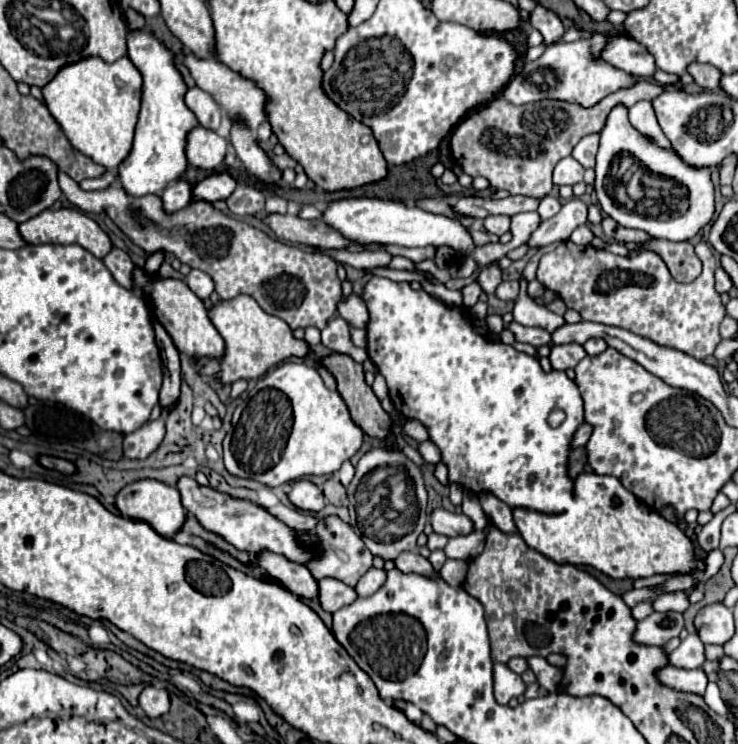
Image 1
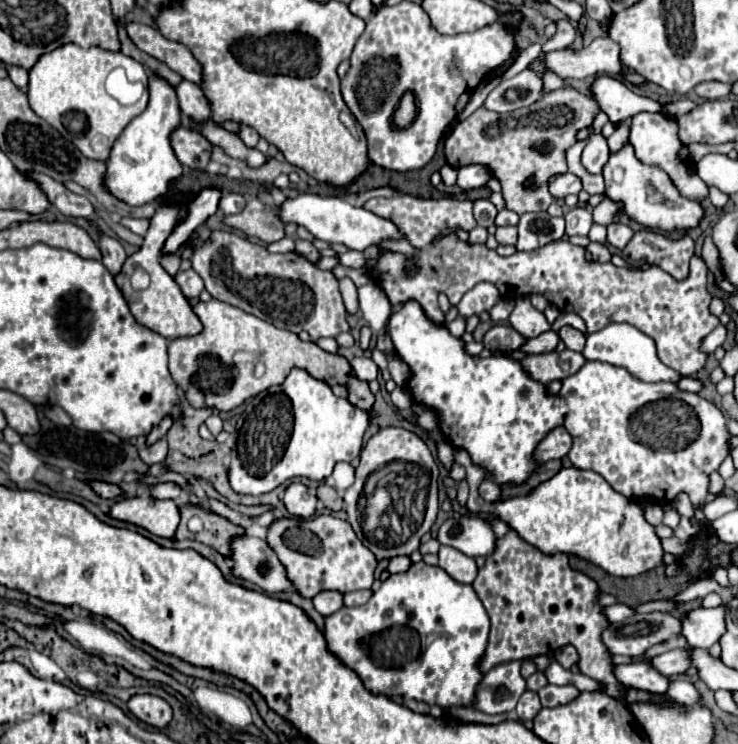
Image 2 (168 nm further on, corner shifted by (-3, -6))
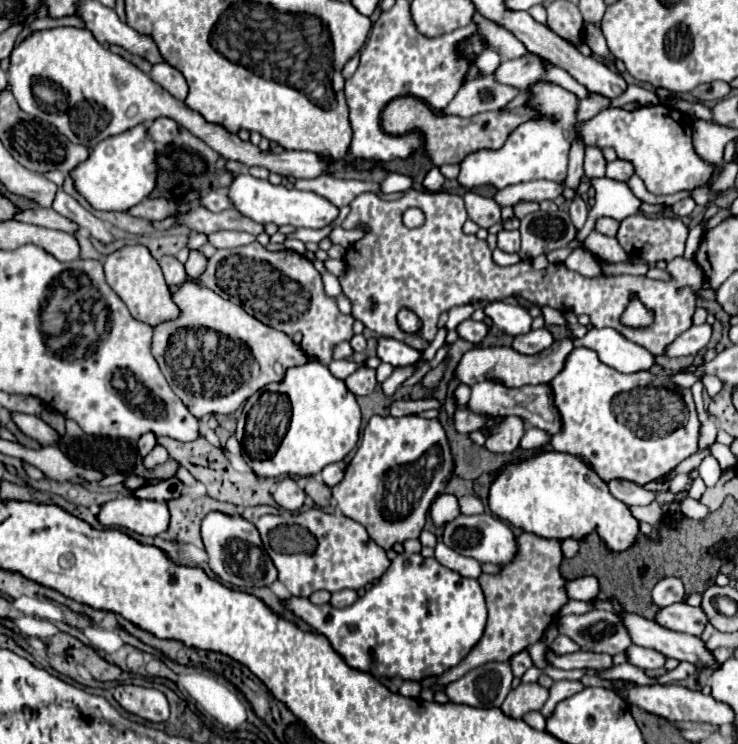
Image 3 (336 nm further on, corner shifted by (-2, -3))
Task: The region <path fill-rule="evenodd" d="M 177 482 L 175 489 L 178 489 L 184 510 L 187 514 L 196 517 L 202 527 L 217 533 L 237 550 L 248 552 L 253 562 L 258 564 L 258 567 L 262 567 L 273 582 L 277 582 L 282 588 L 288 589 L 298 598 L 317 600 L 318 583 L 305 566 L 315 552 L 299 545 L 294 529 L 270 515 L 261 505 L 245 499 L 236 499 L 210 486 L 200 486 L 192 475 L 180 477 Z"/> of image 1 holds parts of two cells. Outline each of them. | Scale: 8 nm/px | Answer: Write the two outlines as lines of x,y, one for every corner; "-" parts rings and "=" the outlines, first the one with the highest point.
192,475
180,477
177,482
175,489
178,489
182,506
187,514
196,517
202,527
205,527
207,531
217,533
237,550
248,552
252,558
259,553
259,550
272,551
301,564
306,564
314,556
313,550
299,545
294,529
270,515
261,505
245,499
236,499
210,486
200,486
=
259,550
259,553
253,557
253,562
258,564
258,567
262,567
273,582
288,589
298,598
317,600
318,583
314,577
311,577
305,564
290,561
284,555
265,550

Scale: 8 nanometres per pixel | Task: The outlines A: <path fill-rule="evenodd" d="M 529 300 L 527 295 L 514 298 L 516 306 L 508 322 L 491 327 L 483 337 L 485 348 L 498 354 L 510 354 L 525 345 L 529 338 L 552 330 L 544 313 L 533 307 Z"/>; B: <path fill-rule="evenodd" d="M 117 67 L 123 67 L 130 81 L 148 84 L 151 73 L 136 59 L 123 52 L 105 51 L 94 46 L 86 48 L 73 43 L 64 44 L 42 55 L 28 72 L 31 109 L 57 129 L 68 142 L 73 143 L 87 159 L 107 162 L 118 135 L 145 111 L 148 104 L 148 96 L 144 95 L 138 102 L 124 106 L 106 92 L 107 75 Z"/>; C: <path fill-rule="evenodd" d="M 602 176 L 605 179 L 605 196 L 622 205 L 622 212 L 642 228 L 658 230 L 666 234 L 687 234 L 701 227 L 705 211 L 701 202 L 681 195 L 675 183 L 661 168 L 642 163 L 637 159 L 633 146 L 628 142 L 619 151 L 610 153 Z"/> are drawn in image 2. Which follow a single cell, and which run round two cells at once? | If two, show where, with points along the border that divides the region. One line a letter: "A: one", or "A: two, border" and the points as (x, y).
A: two, border (507, 323), (517, 330), (527, 339)
B: one
C: one

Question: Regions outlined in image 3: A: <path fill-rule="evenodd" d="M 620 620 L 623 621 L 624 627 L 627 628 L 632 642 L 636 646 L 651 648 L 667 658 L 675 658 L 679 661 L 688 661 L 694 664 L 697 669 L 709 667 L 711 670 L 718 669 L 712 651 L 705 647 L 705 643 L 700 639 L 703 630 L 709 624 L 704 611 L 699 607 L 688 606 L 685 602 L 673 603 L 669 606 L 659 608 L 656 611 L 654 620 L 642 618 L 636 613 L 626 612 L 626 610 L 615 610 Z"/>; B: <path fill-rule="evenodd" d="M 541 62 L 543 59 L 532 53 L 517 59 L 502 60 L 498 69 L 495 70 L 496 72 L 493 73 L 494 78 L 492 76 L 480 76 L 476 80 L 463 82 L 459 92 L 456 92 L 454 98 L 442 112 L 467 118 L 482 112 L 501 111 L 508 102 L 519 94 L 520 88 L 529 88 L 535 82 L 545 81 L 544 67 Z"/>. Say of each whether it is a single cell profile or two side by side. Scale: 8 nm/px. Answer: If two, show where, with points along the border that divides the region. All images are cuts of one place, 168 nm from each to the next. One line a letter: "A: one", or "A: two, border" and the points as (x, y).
A: two, border (653, 620), (673, 631), (690, 633), (699, 637)
B: two, border (493, 79), (506, 84), (518, 89)

